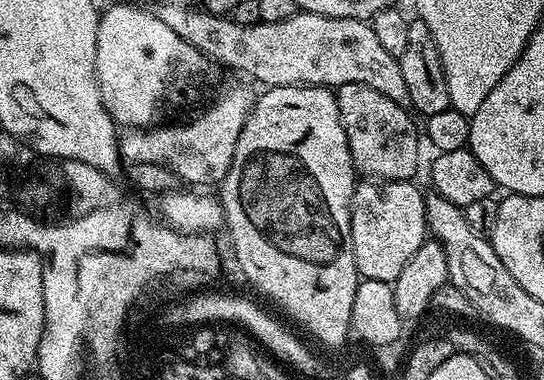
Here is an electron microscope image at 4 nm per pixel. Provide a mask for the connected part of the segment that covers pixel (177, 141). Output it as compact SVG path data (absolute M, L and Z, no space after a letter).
M230 83L219 91L212 105L190 125L170 123L153 128L123 130L118 137L121 158L131 164L162 165L171 169L179 180L194 187L218 185L229 171L238 134L248 120L255 100L256 93L250 88L240 83Z

